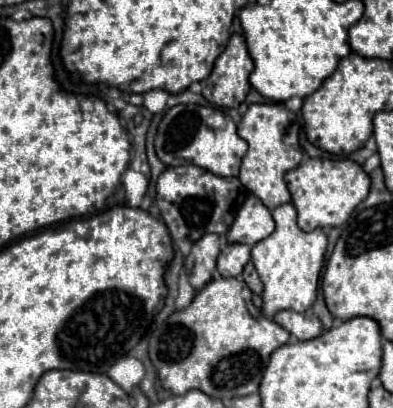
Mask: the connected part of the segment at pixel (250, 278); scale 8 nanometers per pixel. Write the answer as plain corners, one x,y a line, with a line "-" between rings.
251,262
243,270
243,280
251,288
251,292
255,292
255,294
261,294
263,292
263,284
261,284
261,280
259,280
259,276
255,272
255,266

